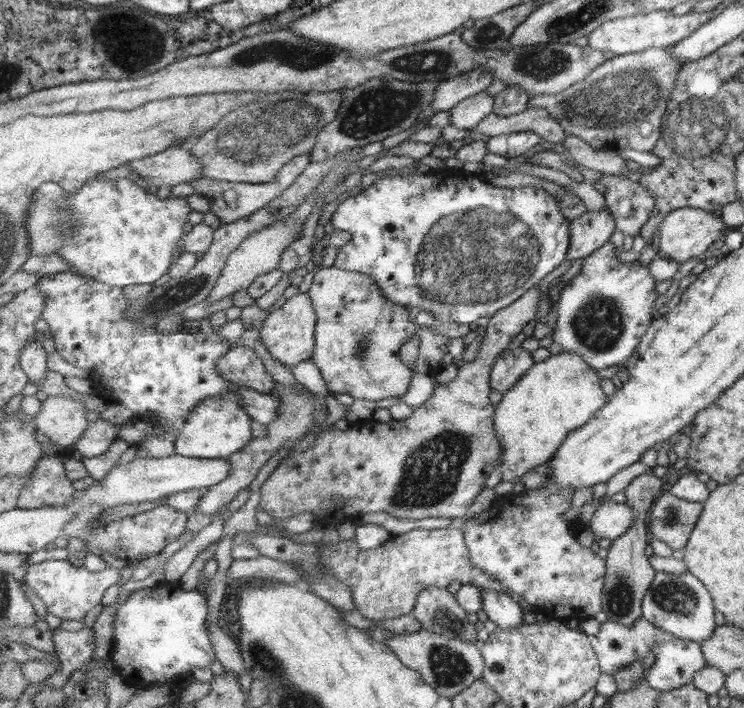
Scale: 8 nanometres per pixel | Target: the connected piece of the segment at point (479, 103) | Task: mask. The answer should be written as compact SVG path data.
M480 91L477 95L463 100L452 112L452 125L462 130L474 129L487 114L492 113L494 97Z

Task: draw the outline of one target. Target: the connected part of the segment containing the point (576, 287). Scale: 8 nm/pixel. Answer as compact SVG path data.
M610 241L606 242L590 256L586 256L580 271L564 282L558 300L552 304L550 312L555 309L557 316L557 326L551 334L553 342L561 344L566 353L579 354L596 371L619 363L625 364L657 315L653 308L658 296L657 283L650 276L646 264L618 261L614 245Z

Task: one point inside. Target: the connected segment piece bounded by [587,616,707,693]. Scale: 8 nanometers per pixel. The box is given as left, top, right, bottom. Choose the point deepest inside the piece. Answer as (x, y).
(677, 660)

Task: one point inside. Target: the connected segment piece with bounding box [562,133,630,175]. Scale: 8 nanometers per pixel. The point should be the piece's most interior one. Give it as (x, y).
(606, 161)

